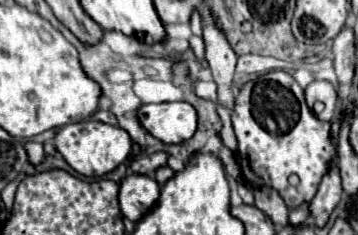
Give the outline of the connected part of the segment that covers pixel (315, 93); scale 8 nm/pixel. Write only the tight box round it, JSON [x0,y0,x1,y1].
[304,80,338,122]

